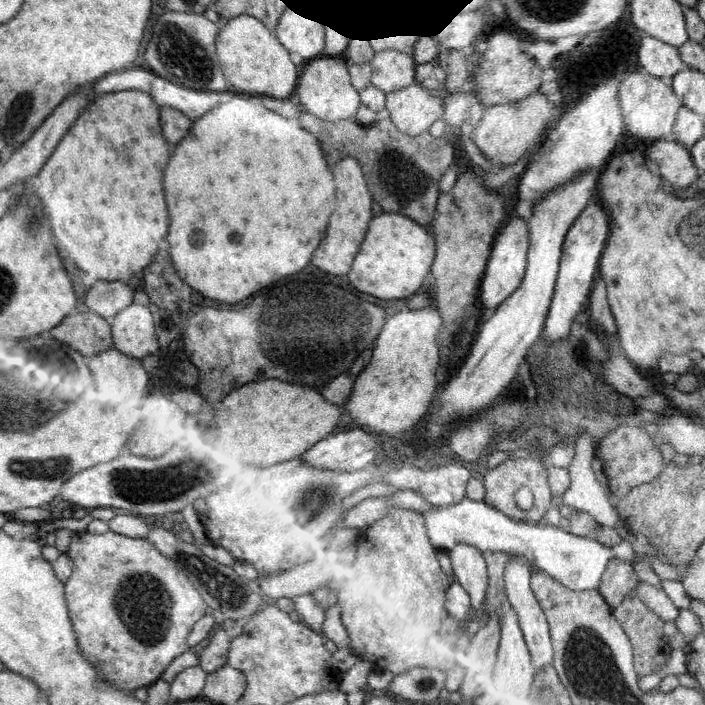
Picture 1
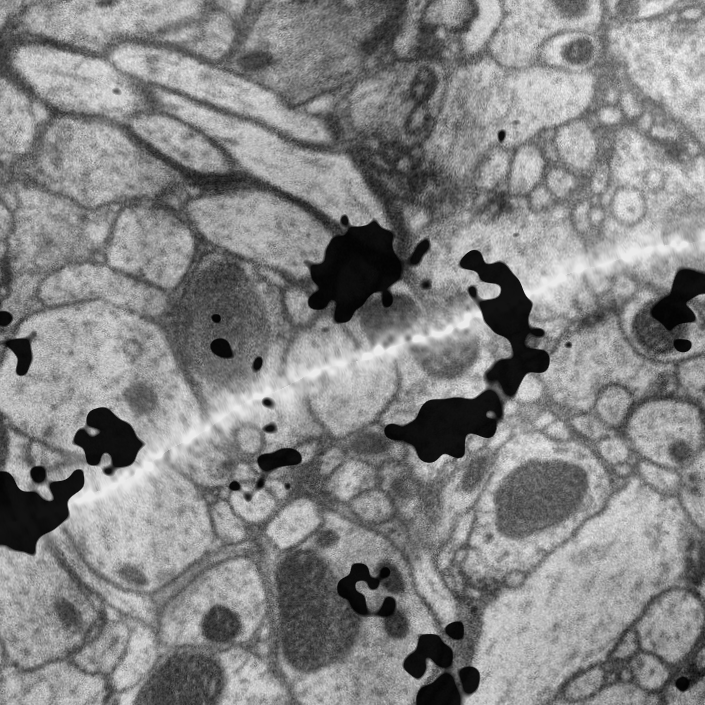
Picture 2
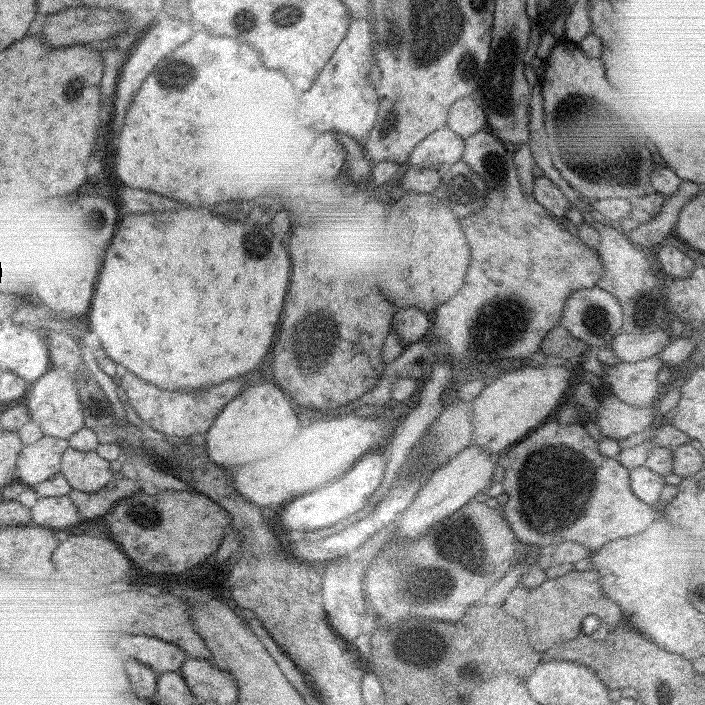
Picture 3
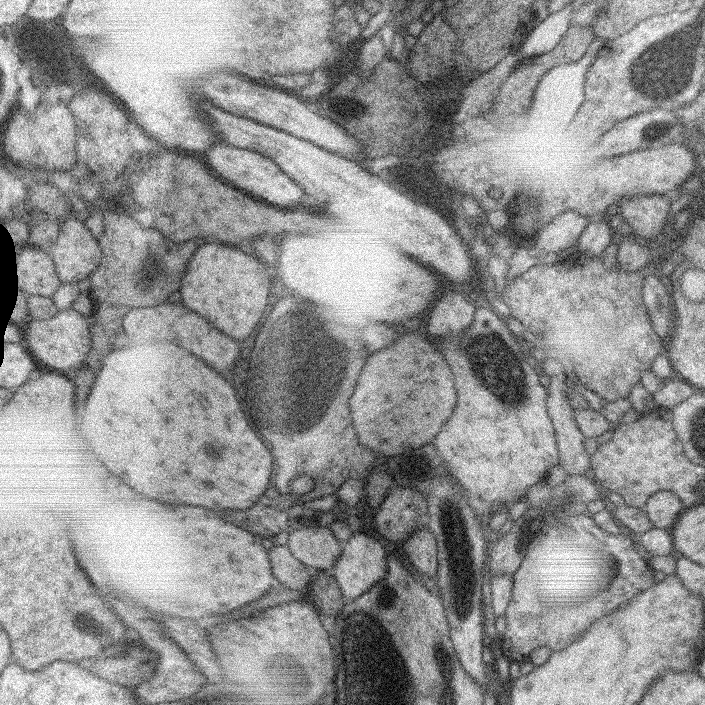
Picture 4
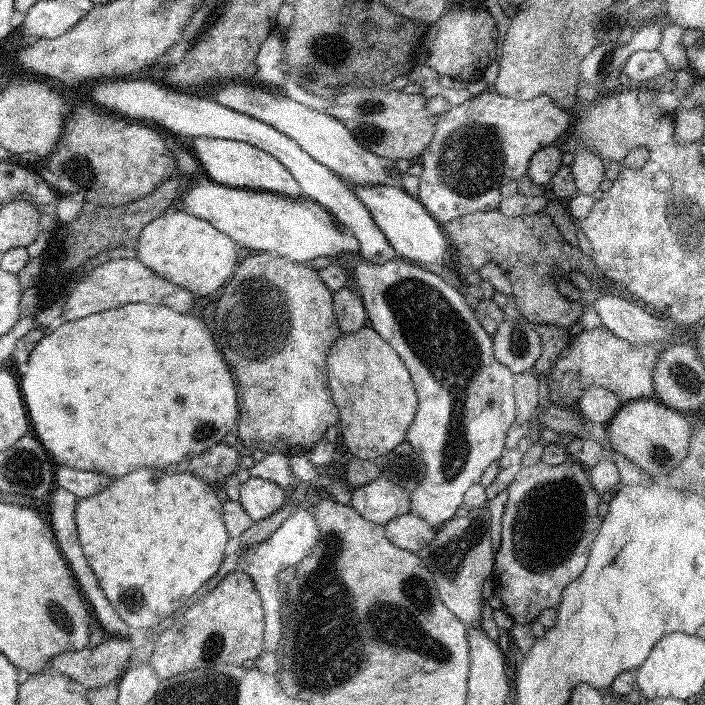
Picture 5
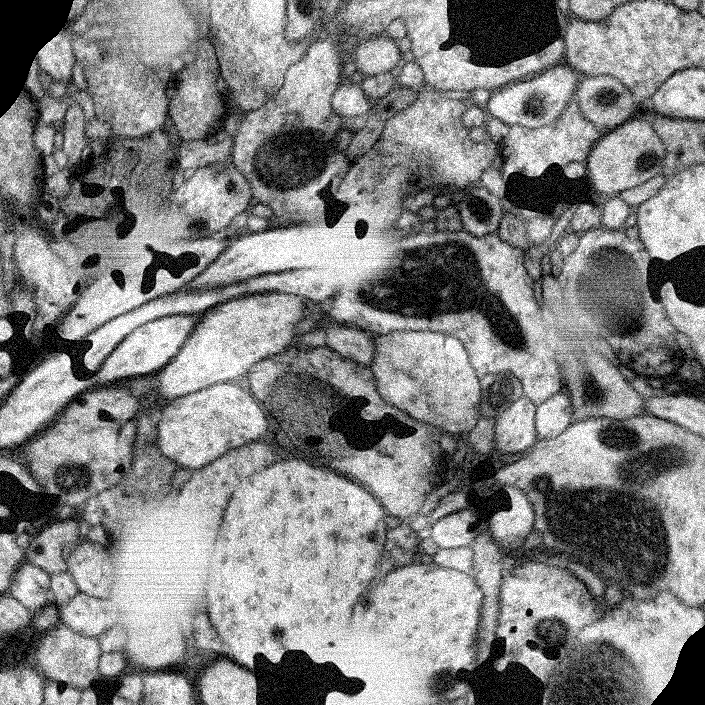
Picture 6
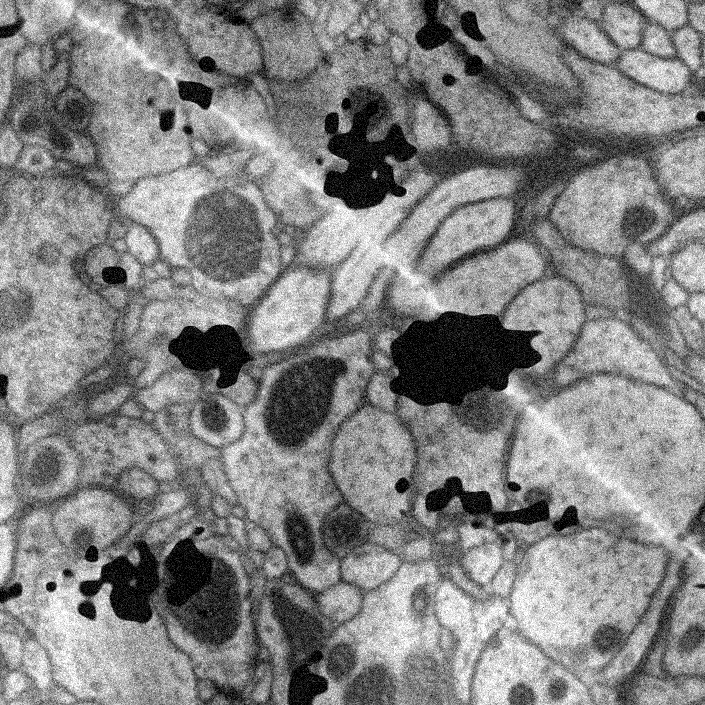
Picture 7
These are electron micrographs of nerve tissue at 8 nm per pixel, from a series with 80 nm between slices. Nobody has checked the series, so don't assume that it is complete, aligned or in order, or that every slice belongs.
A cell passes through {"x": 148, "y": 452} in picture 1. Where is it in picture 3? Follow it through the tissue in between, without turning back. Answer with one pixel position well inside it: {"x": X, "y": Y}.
{"x": 466, "y": 116}

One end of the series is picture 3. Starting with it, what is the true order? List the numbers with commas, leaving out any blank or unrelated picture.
3, 7, 5, 6, 2, 4, 1

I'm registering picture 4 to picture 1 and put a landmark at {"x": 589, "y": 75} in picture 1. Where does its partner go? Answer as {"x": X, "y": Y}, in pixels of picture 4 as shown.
{"x": 59, "y": 61}

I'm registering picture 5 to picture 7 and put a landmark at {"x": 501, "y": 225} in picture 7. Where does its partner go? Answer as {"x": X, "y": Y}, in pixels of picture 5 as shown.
{"x": 219, "y": 165}

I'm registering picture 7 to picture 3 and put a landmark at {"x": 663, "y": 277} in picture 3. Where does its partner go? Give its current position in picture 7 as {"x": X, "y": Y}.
{"x": 150, "y": 462}

